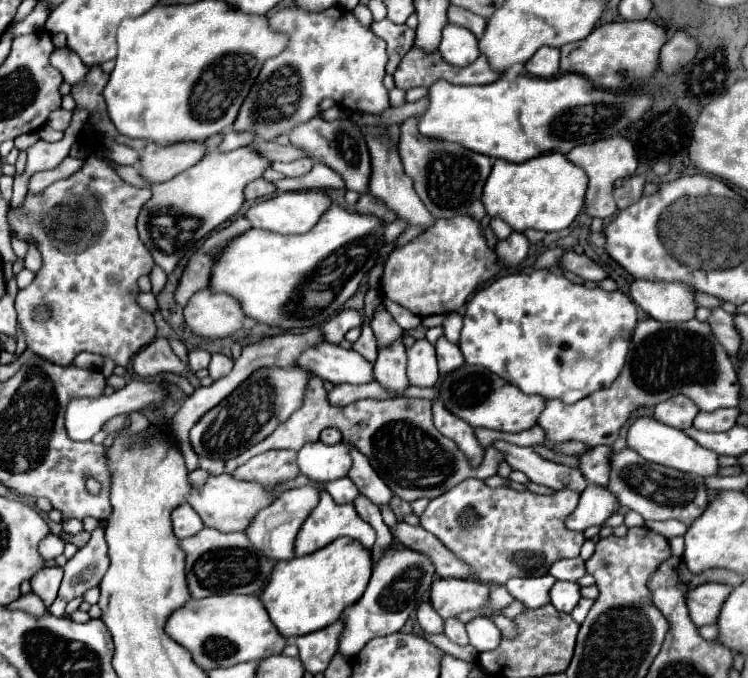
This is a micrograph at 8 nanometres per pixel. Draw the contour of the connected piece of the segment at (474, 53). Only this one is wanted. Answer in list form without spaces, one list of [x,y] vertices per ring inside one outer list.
[[[458,25],[444,27],[438,51],[446,63],[456,65],[456,67],[472,65],[472,61],[476,61],[476,57],[480,55],[478,39],[468,29],[458,27]]]

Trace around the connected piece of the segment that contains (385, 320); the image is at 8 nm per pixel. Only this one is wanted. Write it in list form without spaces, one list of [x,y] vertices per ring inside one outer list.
[[[374,311],[370,327],[374,329],[374,335],[378,339],[378,345],[388,345],[392,341],[396,341],[398,337],[404,335],[404,331],[400,329],[400,325],[392,319],[392,315],[388,311]]]

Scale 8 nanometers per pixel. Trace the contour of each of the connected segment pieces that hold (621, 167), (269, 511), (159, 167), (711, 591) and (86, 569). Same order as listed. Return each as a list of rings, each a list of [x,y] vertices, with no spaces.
[[[614,135],[608,139],[600,139],[592,145],[580,145],[576,149],[572,149],[566,155],[574,165],[578,165],[580,169],[586,171],[588,175],[588,191],[586,191],[586,201],[584,201],[584,213],[588,217],[600,217],[600,219],[608,219],[614,217],[618,207],[616,201],[612,197],[614,191],[614,181],[616,179],[624,179],[624,177],[632,177],[636,167],[638,167],[638,157],[636,157],[636,149],[632,145],[630,139]]]
[[[300,487],[284,491],[272,505],[258,511],[256,517],[250,521],[250,527],[244,531],[248,541],[260,549],[266,557],[272,557],[272,561],[290,561],[294,559],[294,541],[296,533],[300,531],[300,525],[306,521],[308,513],[318,505],[320,493],[314,487]]]
[[[148,143],[140,155],[140,177],[148,183],[164,183],[174,175],[186,171],[196,165],[206,153],[202,143],[176,143],[170,147],[162,147],[156,143]]]
[[[704,583],[696,589],[688,591],[688,609],[690,617],[698,627],[704,625],[716,625],[716,617],[720,615],[720,609],[732,591],[732,585],[726,583]]]
[[[100,521],[100,527],[92,531],[92,539],[86,543],[86,547],[78,549],[78,553],[64,565],[64,579],[58,597],[48,609],[52,615],[64,617],[64,609],[70,599],[82,597],[86,589],[100,585],[108,569],[108,547],[104,541],[104,529],[106,521]]]

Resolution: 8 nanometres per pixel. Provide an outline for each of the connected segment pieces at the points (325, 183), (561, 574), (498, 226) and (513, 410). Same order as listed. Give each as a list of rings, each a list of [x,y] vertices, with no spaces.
[[[316,163],[310,173],[296,179],[282,179],[276,183],[278,191],[314,191],[314,189],[346,189],[344,179],[328,169],[324,163]]]
[[[576,557],[576,559],[560,559],[556,561],[550,571],[552,577],[560,579],[560,581],[578,581],[580,577],[586,575],[586,567],[584,567],[584,559]]]
[[[492,219],[492,221],[490,221],[490,227],[492,227],[492,231],[494,231],[494,235],[496,235],[498,241],[506,239],[506,237],[512,233],[512,229],[510,229],[502,219]]]
[[[464,365],[444,379],[440,379],[440,399],[448,411],[456,417],[468,421],[472,427],[484,429],[498,429],[498,431],[524,431],[536,425],[540,413],[544,411],[544,397],[526,395],[516,389],[516,385],[504,381],[496,373],[482,369],[480,365]]]

